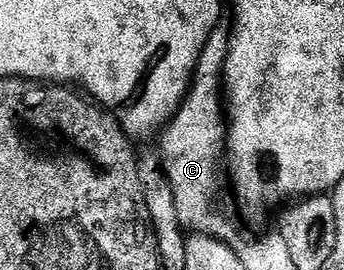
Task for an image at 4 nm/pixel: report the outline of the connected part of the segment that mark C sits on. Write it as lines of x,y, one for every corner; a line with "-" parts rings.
213,34
206,42
184,101
159,137
160,161
170,182
170,190
174,192
174,206
178,206
181,225
188,230
216,230
212,228
220,224
216,203
220,200
220,172
222,176
228,139
224,63
229,42
227,35
220,35

